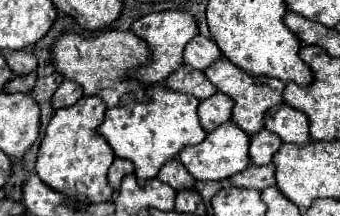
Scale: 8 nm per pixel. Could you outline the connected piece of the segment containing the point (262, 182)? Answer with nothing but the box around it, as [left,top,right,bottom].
[230,164,274,190]

